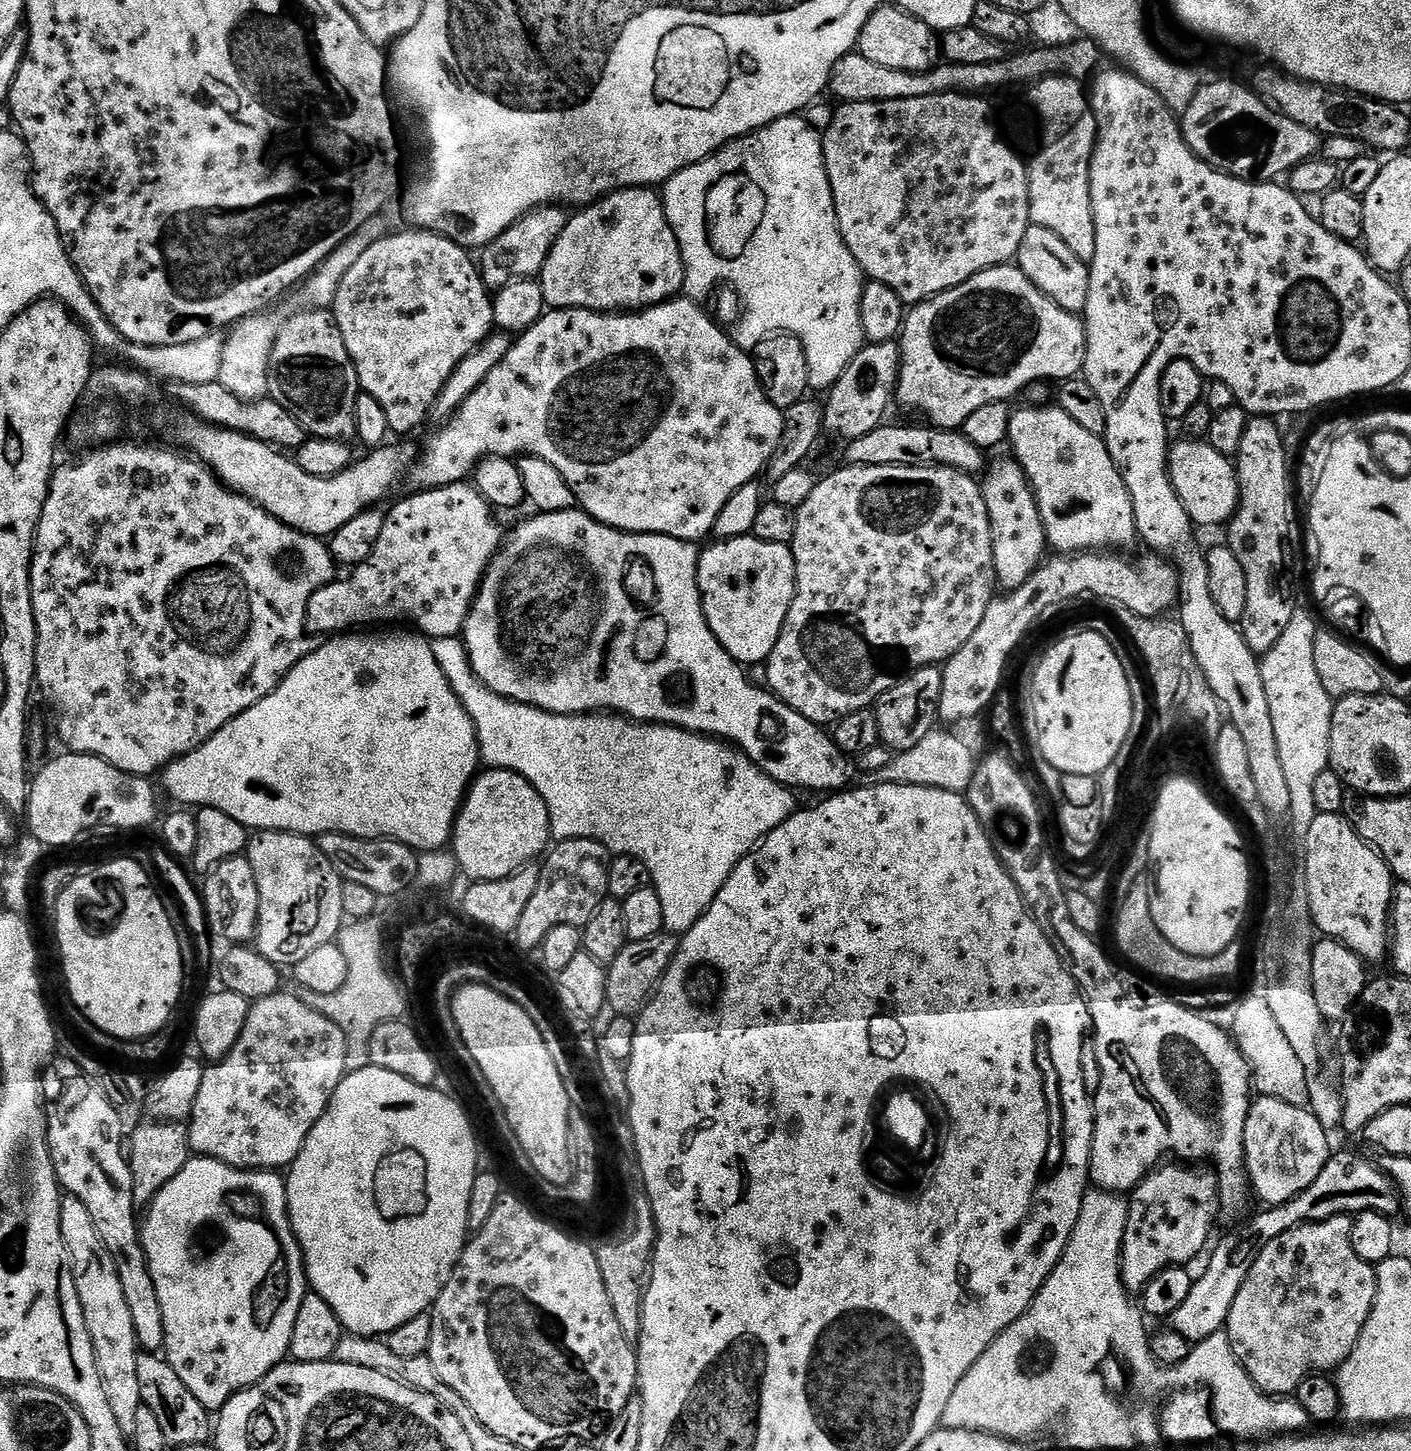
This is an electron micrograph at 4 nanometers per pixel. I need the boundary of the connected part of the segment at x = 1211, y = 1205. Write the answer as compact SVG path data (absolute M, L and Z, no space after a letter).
M1164 1162L1153 1168L1148 1177L1137 1188L1132 1189L1128 1200L1126 1234L1122 1238L1120 1251L1120 1277L1124 1288L1130 1294L1143 1292L1144 1287L1162 1270L1173 1266L1191 1265L1191 1260L1204 1247L1209 1247L1208 1235L1211 1234L1212 1223L1222 1207L1220 1185L1211 1171L1199 1172L1196 1168L1199 1167L1189 1166L1184 1162Z

